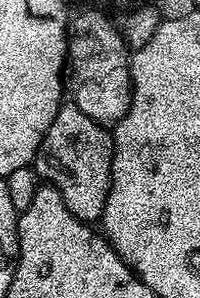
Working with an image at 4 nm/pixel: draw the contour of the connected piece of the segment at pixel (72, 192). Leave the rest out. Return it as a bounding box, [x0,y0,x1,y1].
[35,104,112,223]

